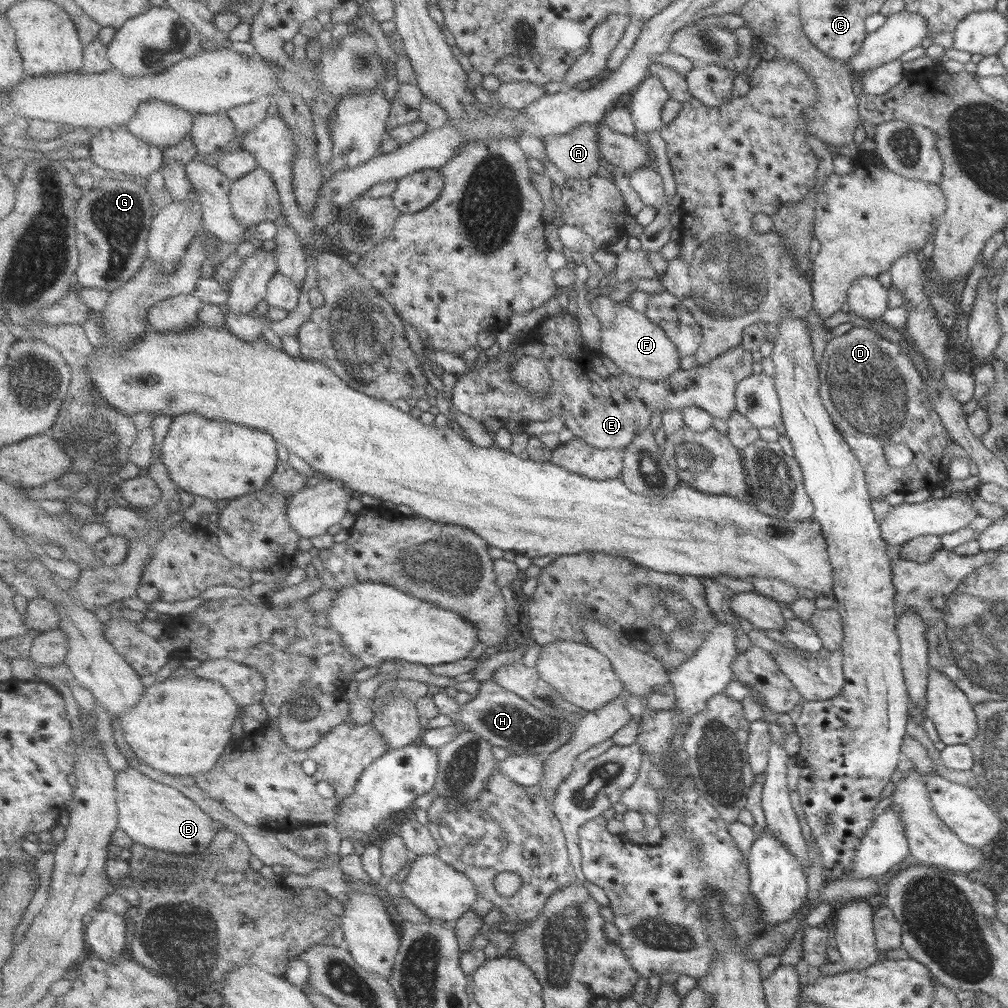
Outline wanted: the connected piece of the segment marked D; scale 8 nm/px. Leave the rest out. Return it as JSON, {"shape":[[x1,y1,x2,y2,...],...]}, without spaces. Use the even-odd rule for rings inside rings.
{"shape":[[854,326,849,332,846,332,843,336,832,337,830,341,826,343,825,351,823,352,819,367,819,395,822,404,825,409,829,412,832,417,832,422,836,425,836,428,840,431,842,438,848,443,849,449,852,454,859,460,861,467,865,474,865,481,869,490,869,495,874,500,885,500,886,496,891,492,898,492,898,494,911,494,915,490,927,488,930,490,936,490,943,486,942,481,948,479,947,468,951,463,951,458,947,448,949,447,950,436,944,425,942,424,941,418,938,413,933,409,931,400,929,399,929,392,927,386,921,377,921,374,917,371,911,358,898,346,896,343,890,342,888,339,883,339,878,336,876,332,868,330,866,327],[887,442,893,442,894,444,903,444,907,446,914,455,912,462,908,466,896,468,892,466,885,457,884,445]]}

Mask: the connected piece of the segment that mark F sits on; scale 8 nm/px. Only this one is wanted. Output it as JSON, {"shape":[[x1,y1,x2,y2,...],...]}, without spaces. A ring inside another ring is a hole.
{"shape":[[627,301,618,303,616,308,616,326,602,329,600,352,612,359,622,371,651,381,671,377,684,369,679,346,647,313,635,310]]}

